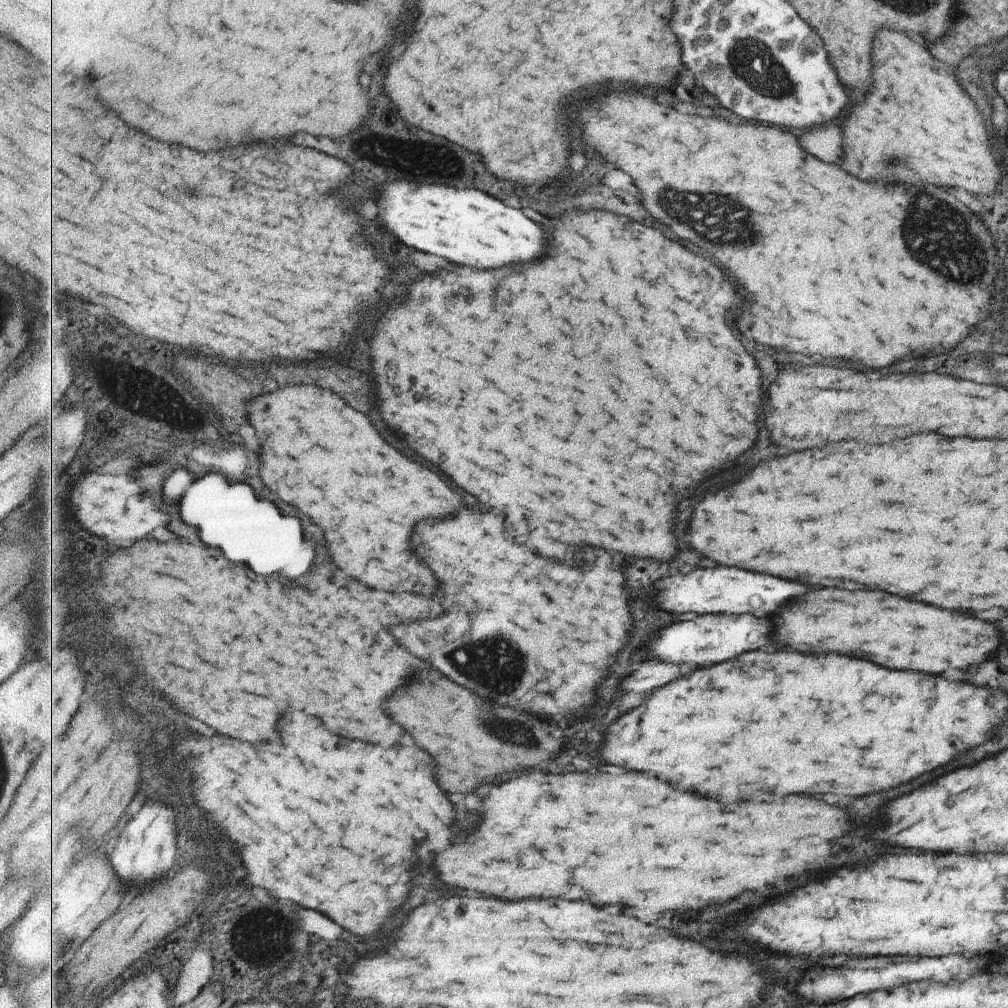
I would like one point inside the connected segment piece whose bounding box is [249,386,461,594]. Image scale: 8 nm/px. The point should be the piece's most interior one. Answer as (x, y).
(324, 457)

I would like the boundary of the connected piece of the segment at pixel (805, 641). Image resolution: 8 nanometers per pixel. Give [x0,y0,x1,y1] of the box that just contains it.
[773,590,999,674]

